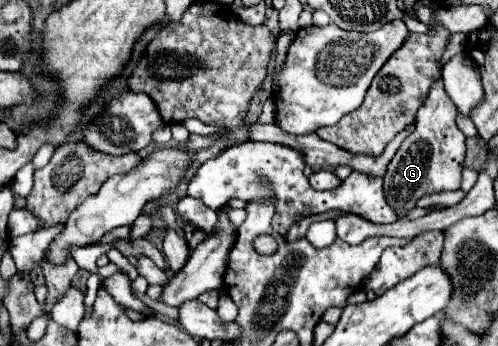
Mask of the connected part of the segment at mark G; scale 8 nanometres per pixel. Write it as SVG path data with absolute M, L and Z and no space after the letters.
M436 80L430 88L426 104L416 114L416 130L402 142L384 176L386 200L392 208L396 208L398 218L402 218L408 208L414 208L416 200L424 194L460 188L466 136L456 126L456 114L458 110L446 94L444 82Z

